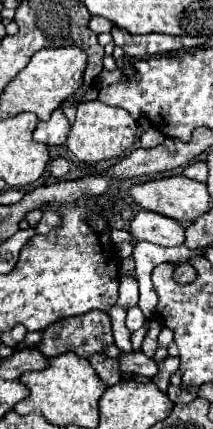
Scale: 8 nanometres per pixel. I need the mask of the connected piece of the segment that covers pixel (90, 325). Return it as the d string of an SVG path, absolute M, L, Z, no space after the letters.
M88 311L70 319L62 319L44 329L42 353L46 357L72 351L80 357L104 353L106 347L114 345L112 323L104 311Z

